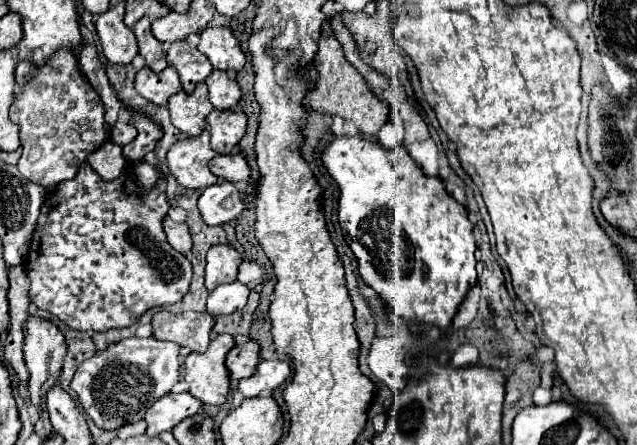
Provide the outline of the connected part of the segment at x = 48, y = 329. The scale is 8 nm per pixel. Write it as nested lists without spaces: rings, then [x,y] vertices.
[[[29,318],[29,324],[25,324],[25,364],[29,370],[29,400],[33,406],[39,408],[41,418],[47,418],[47,406],[45,406],[45,398],[47,392],[57,384],[59,376],[61,376],[61,366],[67,354],[67,344],[63,334],[59,332],[57,326],[53,326],[49,320],[43,318]]]

